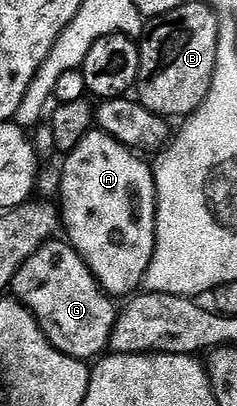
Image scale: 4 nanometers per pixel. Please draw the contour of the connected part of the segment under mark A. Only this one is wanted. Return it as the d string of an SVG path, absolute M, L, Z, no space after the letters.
M94 130L79 142L79 146L75 146L75 150L67 153L63 166L59 215L64 231L69 231L68 243L83 257L97 283L113 298L128 297L144 285L147 266L155 250L157 183L153 181L153 168L140 159L144 160L134 149L125 148L106 132Z

